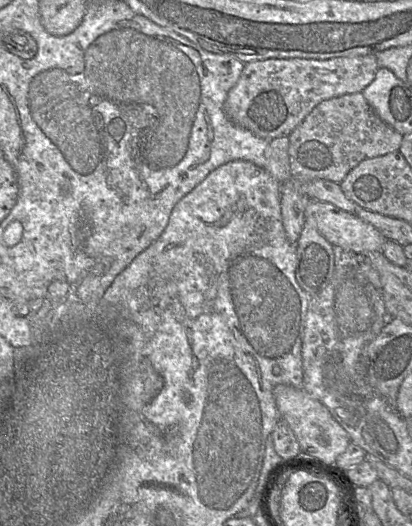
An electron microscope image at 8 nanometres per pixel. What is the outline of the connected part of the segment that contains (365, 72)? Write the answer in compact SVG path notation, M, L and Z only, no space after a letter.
M376 55L311 58L269 58L244 64L235 85L229 90L224 112L235 124L257 136L274 139L288 136L320 102L362 92L379 68Z

